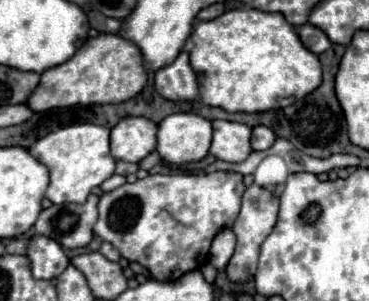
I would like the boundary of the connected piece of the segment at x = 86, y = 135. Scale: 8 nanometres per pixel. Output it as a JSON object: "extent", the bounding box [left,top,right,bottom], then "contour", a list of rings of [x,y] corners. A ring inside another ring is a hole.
{"extent":[29,123,115,205],"contour":[[[77,123],[51,131],[29,153],[49,169],[51,183],[45,197],[57,205],[85,203],[89,193],[115,173],[115,159],[109,153],[109,129],[95,123]]]}

